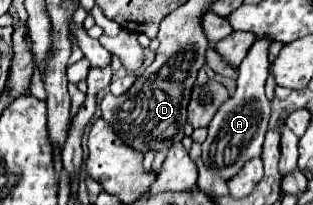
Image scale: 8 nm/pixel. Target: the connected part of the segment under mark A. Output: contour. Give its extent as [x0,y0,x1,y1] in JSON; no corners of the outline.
[202,38,272,180]

